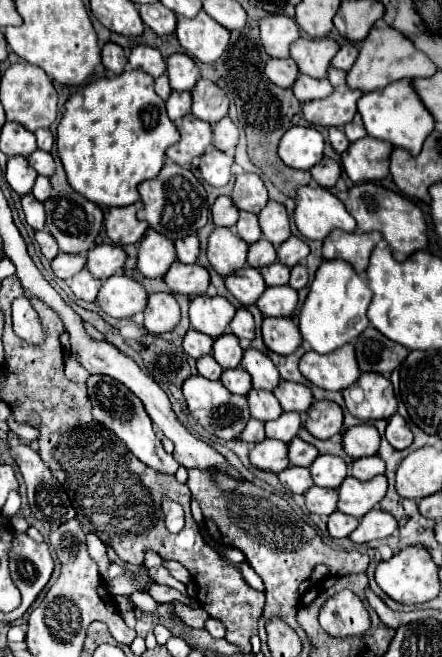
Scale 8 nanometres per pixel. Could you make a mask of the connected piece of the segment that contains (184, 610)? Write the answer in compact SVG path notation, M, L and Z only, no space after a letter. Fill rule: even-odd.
M176 602L175 608L183 622L195 629L204 628L204 624L209 618L208 613L201 607L192 609L181 602Z

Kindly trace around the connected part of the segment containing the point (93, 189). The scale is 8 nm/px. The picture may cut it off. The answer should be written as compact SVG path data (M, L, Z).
M137 69L81 87L67 99L57 127L59 159L69 185L95 205L105 207L125 207L139 201L137 185L157 177L165 149L177 139L179 131L167 117L165 101L153 91L153 77Z

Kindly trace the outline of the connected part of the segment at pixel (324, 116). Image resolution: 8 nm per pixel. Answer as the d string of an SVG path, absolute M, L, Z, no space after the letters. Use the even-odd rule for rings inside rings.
M329 67L329 83L333 85L333 93L325 99L315 99L309 103L303 103L303 117L311 125L323 125L323 127L343 127L347 121L353 119L357 113L357 99L363 95L361 91L351 91L345 85L345 71Z

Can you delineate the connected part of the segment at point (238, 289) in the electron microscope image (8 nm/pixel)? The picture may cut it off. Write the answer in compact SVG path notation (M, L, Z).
M249 265L235 271L233 275L227 275L225 287L243 305L253 305L257 301L257 297L267 289L259 269L249 267Z

